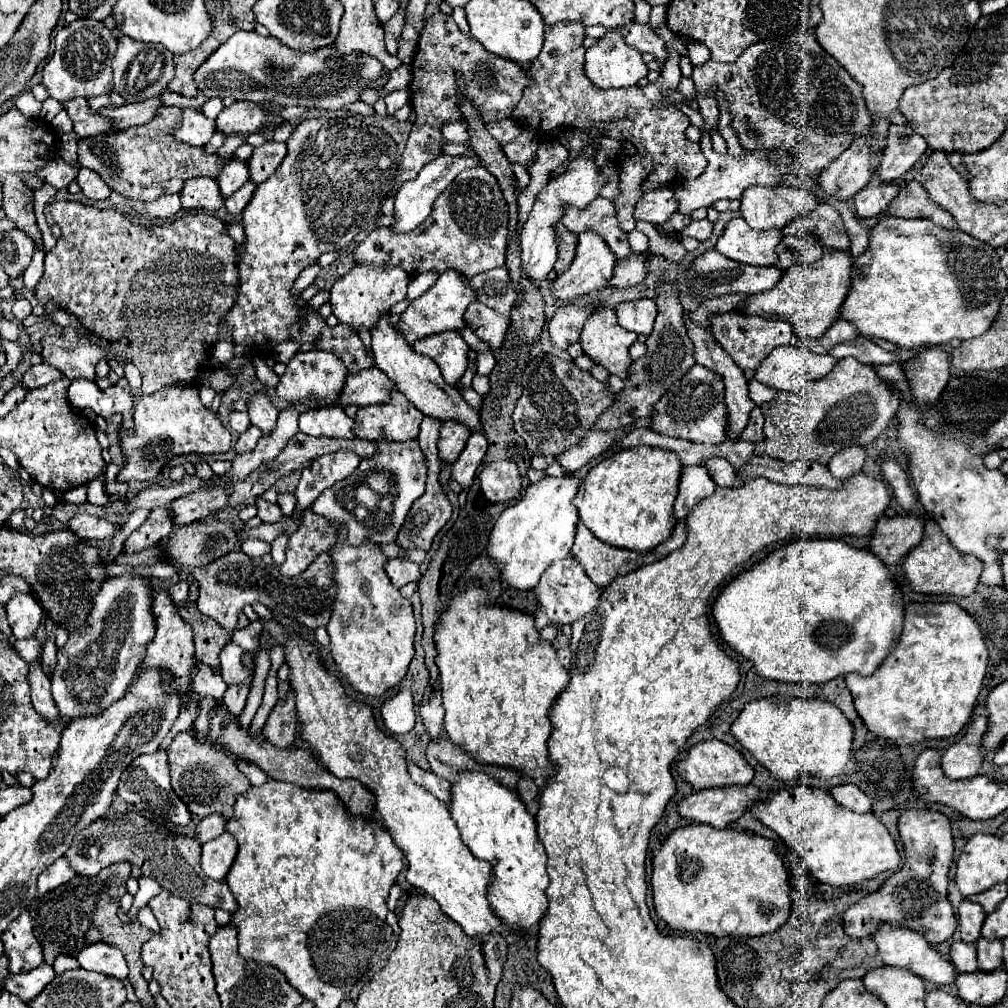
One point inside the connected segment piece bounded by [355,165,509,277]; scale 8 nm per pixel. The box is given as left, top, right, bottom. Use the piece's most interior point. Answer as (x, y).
(467, 230)

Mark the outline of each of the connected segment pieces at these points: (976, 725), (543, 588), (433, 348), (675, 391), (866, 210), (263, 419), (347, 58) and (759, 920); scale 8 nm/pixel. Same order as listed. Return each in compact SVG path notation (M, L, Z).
M975 717L965 735L947 747L941 757L941 767L949 779L969 779L979 775L983 765L983 735L989 727L987 717Z
M563 559L563 561L555 561L541 577L539 585L535 587L537 593L537 601L539 605L545 609L547 617L551 619L551 623L573 623L579 617L583 617L585 613L593 611L599 599L599 587L587 577L583 565L579 565L579 561L575 559Z
M443 331L421 337L413 343L413 349L421 355L431 357L439 365L441 375L449 385L455 385L455 381L459 381L461 373L467 367L469 345L459 331Z
M693 365L681 381L671 385L663 399L657 401L651 429L667 435L681 437L687 441L719 445L729 439L729 411L725 405L725 387L723 377L701 365Z
M879 183L879 185L865 185L857 195L855 195L855 211L857 211L857 217L877 217L881 215L887 205L897 197L899 193L899 185L897 183Z
M255 395L249 399L247 403L249 407L249 419L251 419L251 425L259 427L265 435L273 433L275 431L275 421L277 421L277 415L279 411L275 409L275 405L265 397L265 395Z
M239 31L199 67L195 81L209 99L231 95L233 99L247 99L259 105L301 105L319 111L337 111L359 101L361 91L377 83L383 73L383 63L363 53L335 57L333 47L303 53L285 47L271 35L263 37L255 31Z
M693 823L675 829L651 859L653 865L653 903L655 913L671 929L699 935L765 935L779 929L790 915L789 874L775 855L771 839L735 829L717 829Z

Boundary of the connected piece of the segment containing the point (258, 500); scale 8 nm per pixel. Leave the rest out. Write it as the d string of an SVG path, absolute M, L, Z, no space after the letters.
M261 495L255 497L255 507L257 507L257 517L259 517L263 523L275 523L275 521L279 521L279 517L281 517L279 505L265 501Z

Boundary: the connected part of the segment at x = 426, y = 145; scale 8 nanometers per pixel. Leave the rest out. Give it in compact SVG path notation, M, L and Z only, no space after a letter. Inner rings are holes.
M435 13L425 21L425 29L411 63L411 75L409 99L417 121L401 155L401 169L397 173L401 181L417 177L425 163L439 157L439 149L445 143L441 127L449 121L463 121L459 107L461 101L471 101L485 123L501 121L511 115L523 89L533 83L529 73L523 71L519 63L489 53L477 39L463 35L455 21L445 13ZM457 75L463 79L461 87L455 83Z

